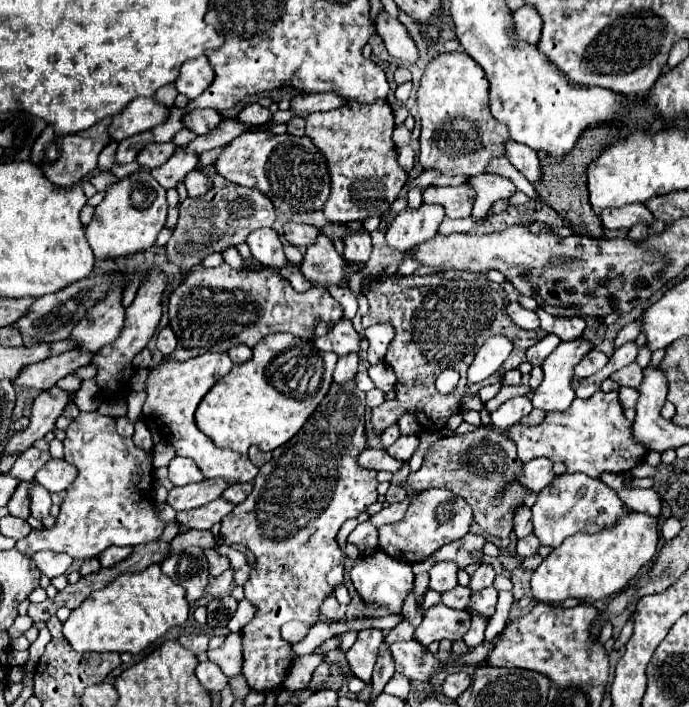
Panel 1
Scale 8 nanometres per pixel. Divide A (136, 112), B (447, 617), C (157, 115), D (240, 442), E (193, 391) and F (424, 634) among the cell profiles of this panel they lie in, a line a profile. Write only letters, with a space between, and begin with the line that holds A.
A C
B F
D
E

